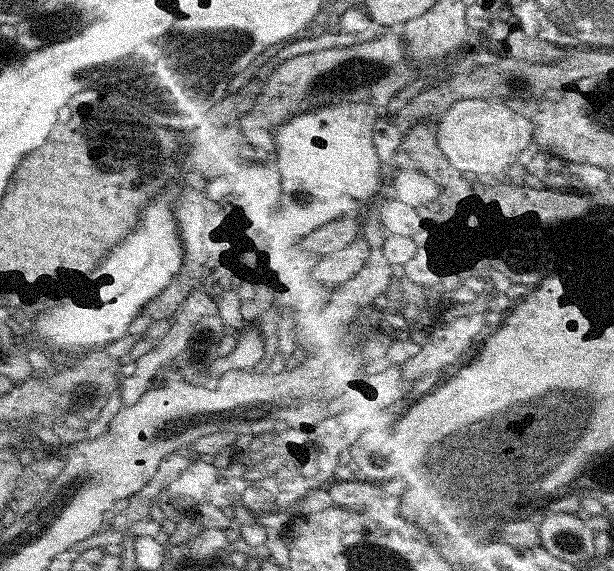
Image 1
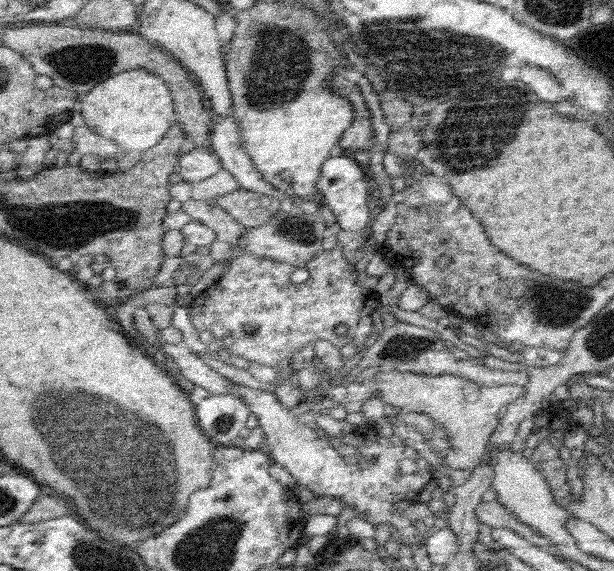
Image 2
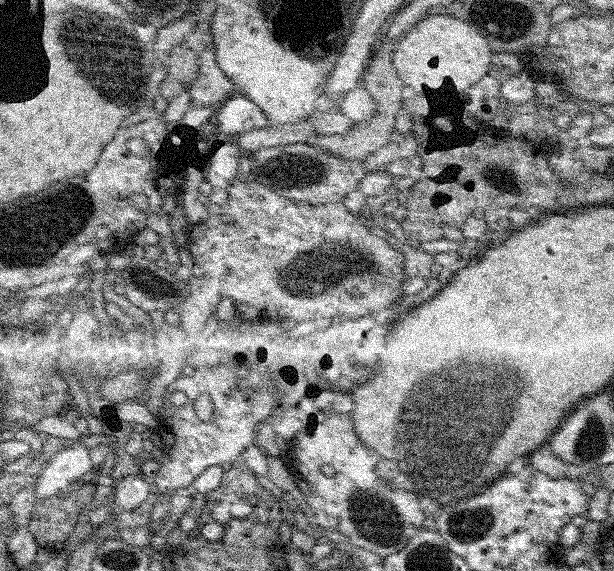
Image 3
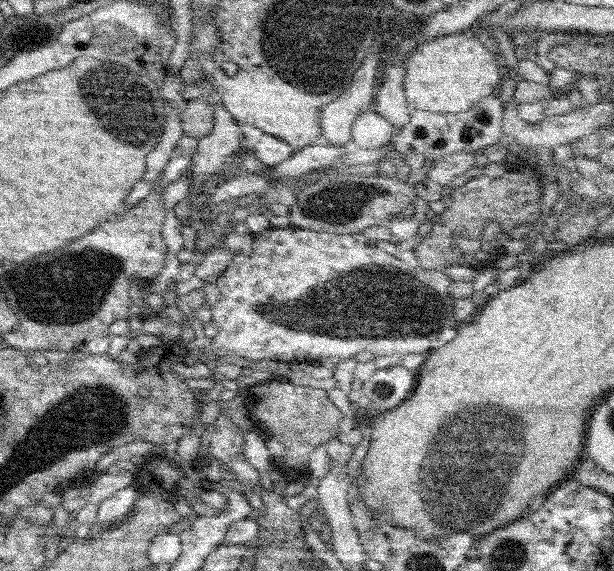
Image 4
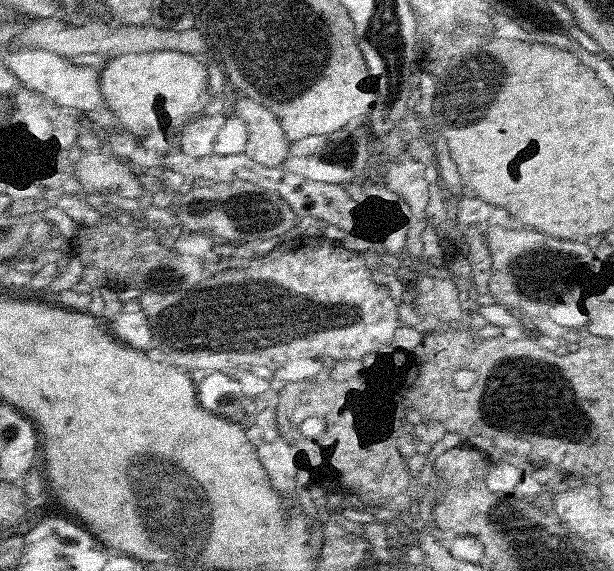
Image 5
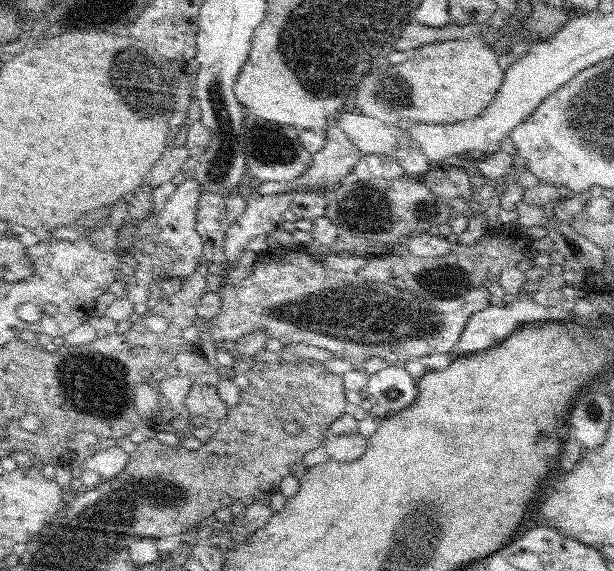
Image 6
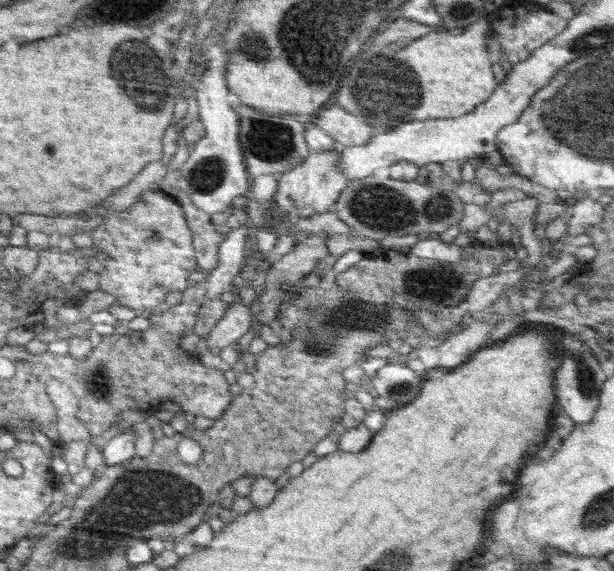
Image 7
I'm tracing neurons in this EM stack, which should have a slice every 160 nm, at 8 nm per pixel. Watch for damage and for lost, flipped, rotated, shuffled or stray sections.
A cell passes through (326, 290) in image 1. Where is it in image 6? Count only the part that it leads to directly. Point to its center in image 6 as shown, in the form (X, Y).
(291, 297)

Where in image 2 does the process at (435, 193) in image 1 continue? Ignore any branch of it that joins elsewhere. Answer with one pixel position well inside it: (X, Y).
(198, 165)

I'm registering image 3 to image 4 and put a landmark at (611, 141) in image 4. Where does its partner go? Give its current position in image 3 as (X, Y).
(588, 128)

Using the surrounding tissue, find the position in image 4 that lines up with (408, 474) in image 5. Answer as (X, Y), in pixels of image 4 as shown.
(212, 475)

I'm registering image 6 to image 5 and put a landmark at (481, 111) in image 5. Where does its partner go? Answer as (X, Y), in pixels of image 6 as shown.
(132, 111)

